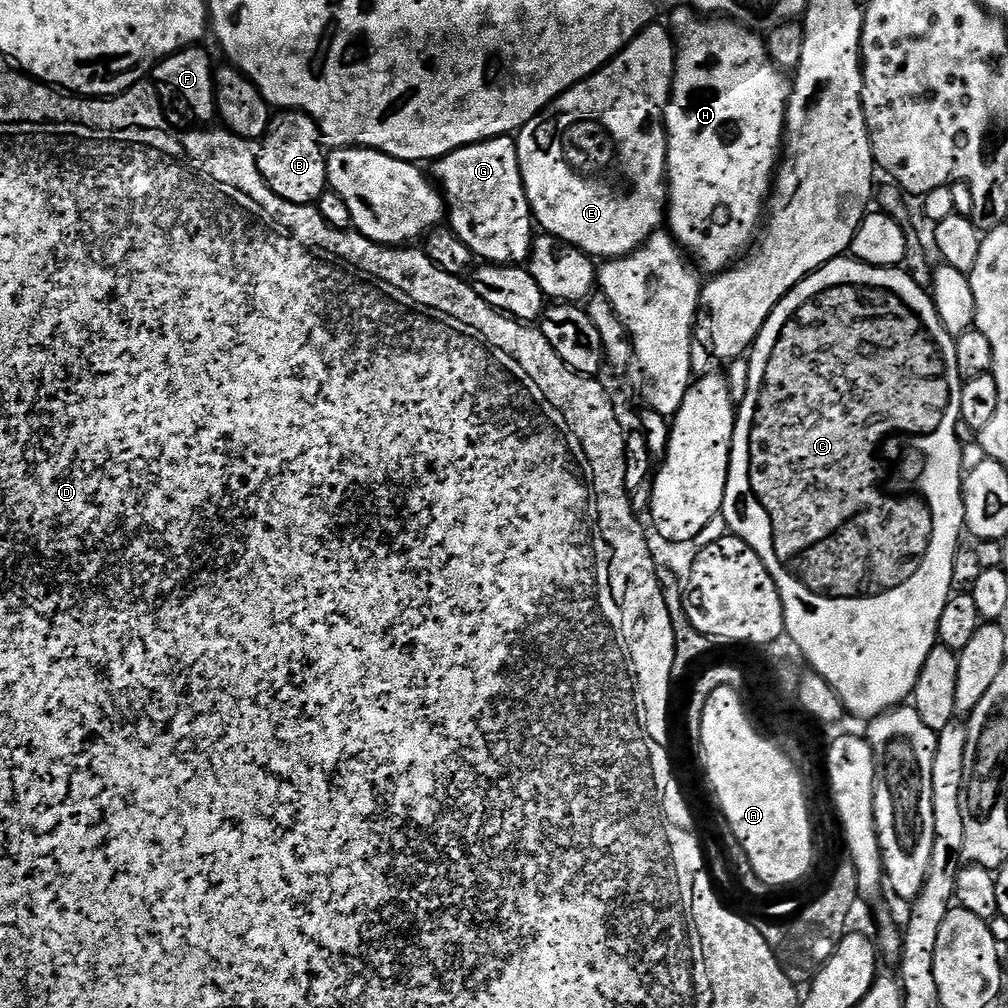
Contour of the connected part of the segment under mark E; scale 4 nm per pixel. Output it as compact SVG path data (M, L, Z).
M657 22L643 28L608 64L530 118L515 137L535 223L541 224L547 235L557 236L593 258L628 256L666 224L668 132L664 129L664 107L675 71L675 45L673 33L662 25Z

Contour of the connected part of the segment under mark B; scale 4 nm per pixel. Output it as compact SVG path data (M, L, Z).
M284 110L264 132L264 145L255 153L262 178L286 202L315 205L328 188L328 162L318 129L303 112Z

